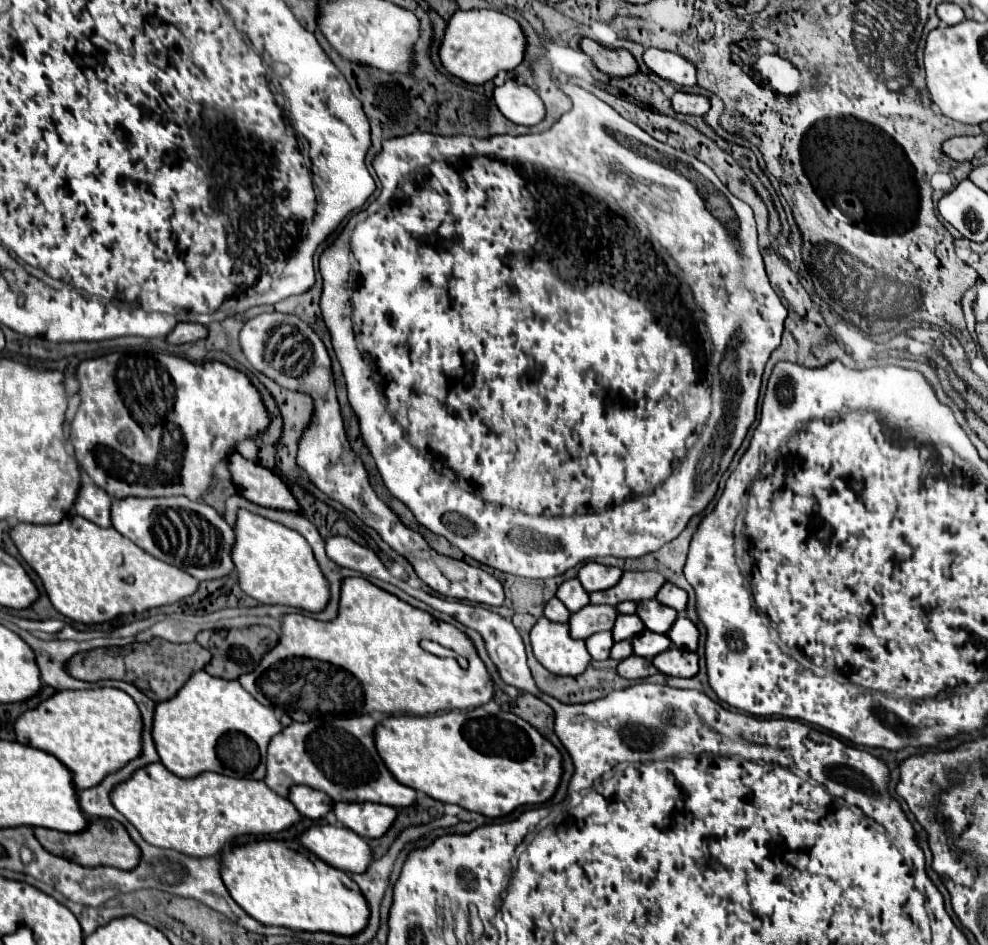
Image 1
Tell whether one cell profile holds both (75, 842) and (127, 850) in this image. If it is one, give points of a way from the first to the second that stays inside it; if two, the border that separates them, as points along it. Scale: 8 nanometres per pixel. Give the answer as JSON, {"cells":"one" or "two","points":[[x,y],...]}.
{"cells":"one","points":[[101,846]]}

